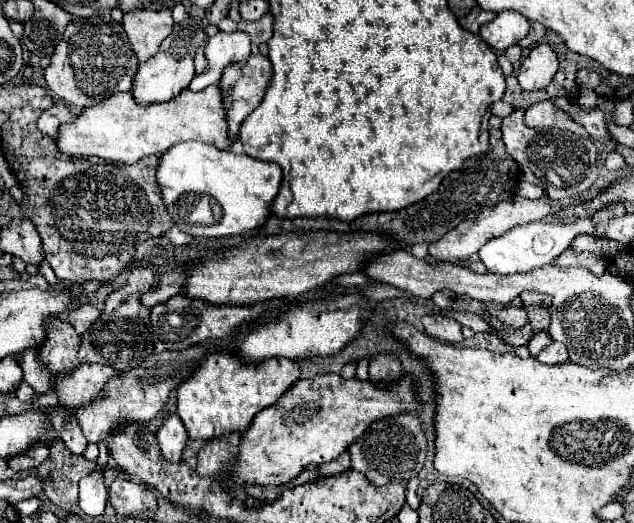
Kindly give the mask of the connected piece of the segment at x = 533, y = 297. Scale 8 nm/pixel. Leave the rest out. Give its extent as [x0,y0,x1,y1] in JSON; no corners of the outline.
[520,292,550,306]

